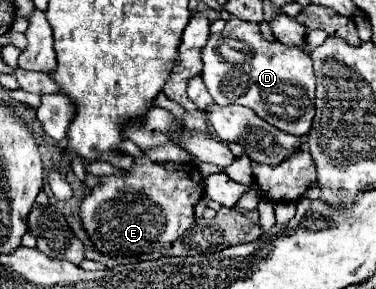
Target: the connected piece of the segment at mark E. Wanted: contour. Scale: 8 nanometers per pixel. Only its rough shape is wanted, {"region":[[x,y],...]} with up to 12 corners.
{"region":[[139,156],[81,202],[99,252],[149,254],[195,222],[191,162]]}

